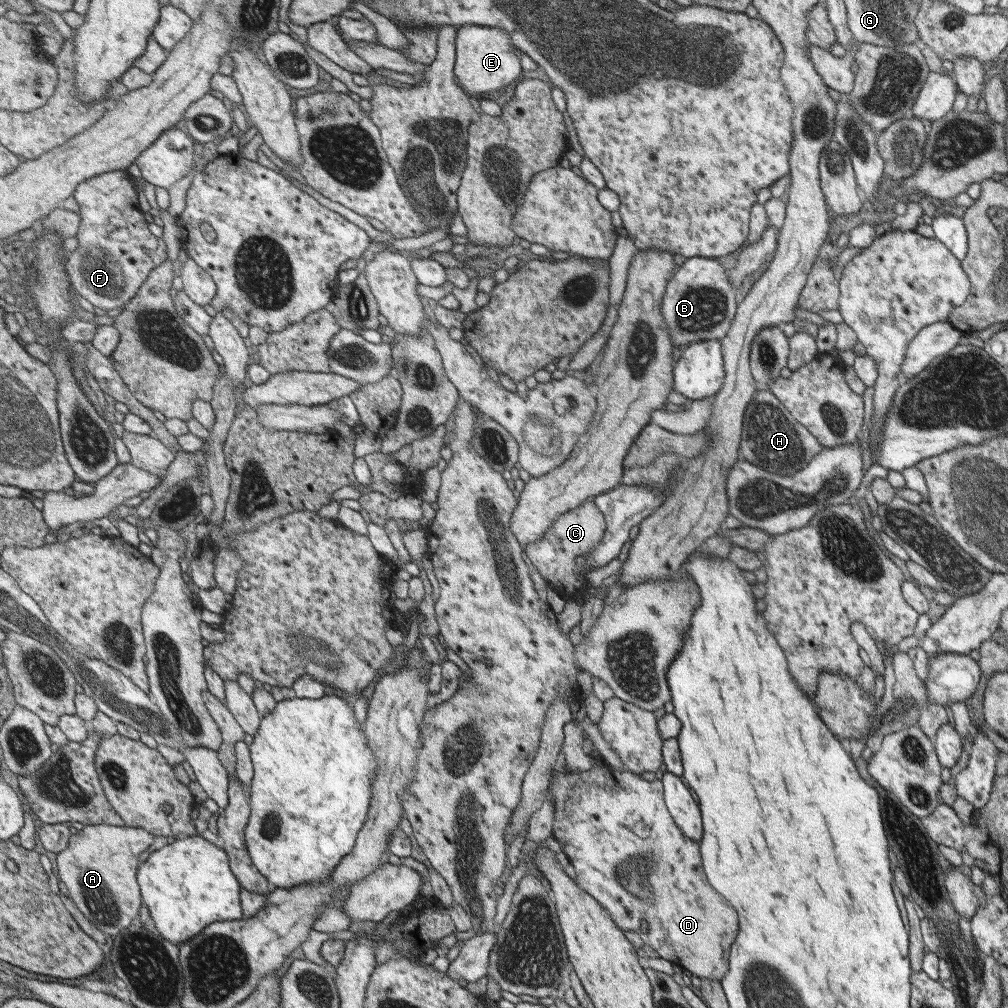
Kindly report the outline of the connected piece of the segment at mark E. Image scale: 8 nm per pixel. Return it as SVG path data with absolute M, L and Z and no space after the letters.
M463 25L456 27L456 62L452 72L464 92L478 98L480 94L499 90L519 76L520 56L516 53L509 32L493 27Z

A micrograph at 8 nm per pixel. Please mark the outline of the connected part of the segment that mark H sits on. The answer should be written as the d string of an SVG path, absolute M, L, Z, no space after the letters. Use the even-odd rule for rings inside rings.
M758 388L745 409L744 426L741 427L739 457L779 475L793 475L802 465L819 452L818 440L789 412L768 390Z

